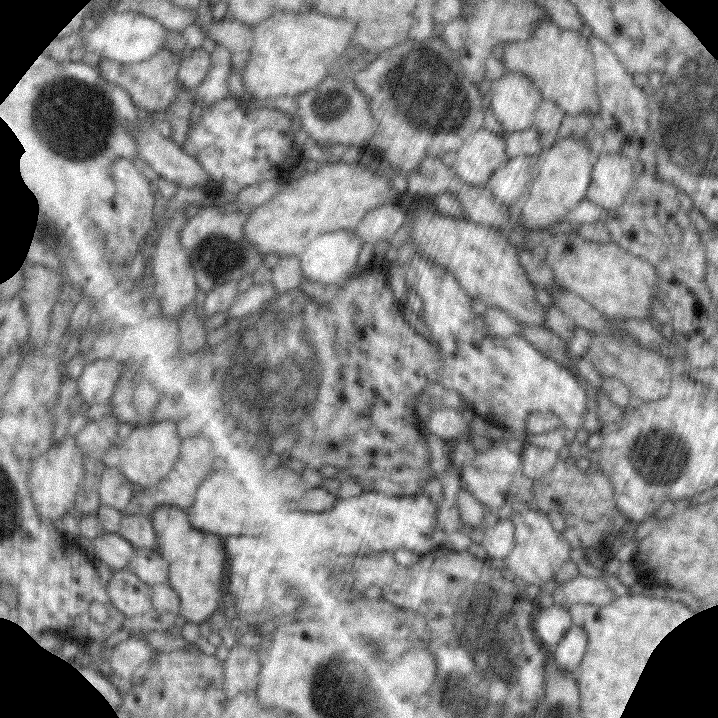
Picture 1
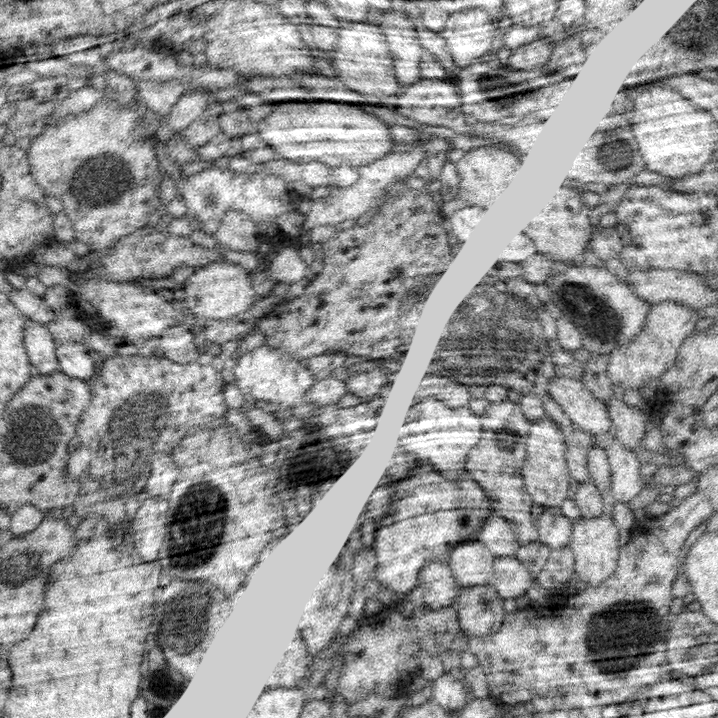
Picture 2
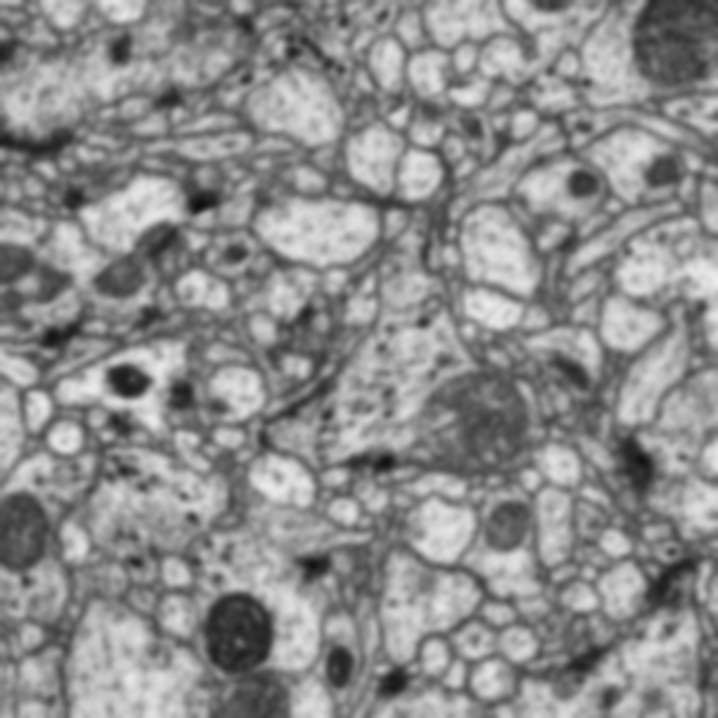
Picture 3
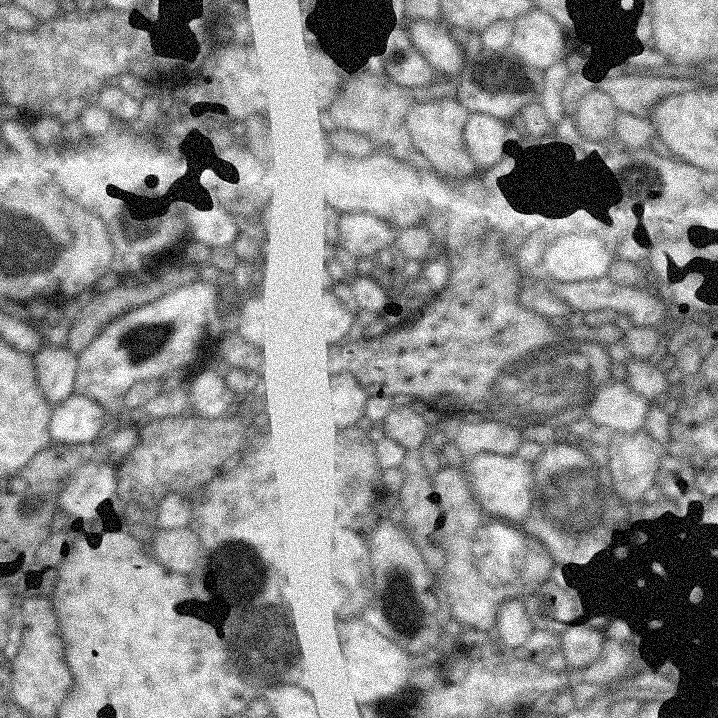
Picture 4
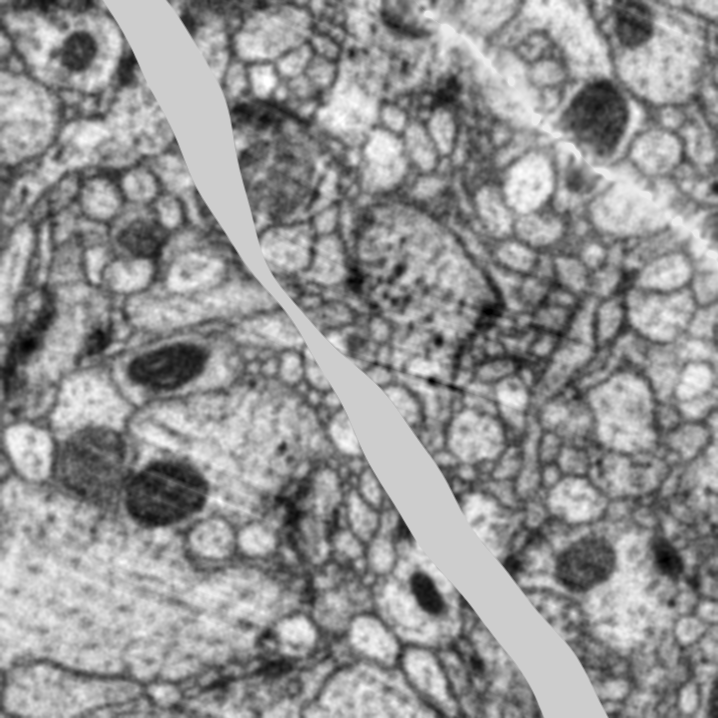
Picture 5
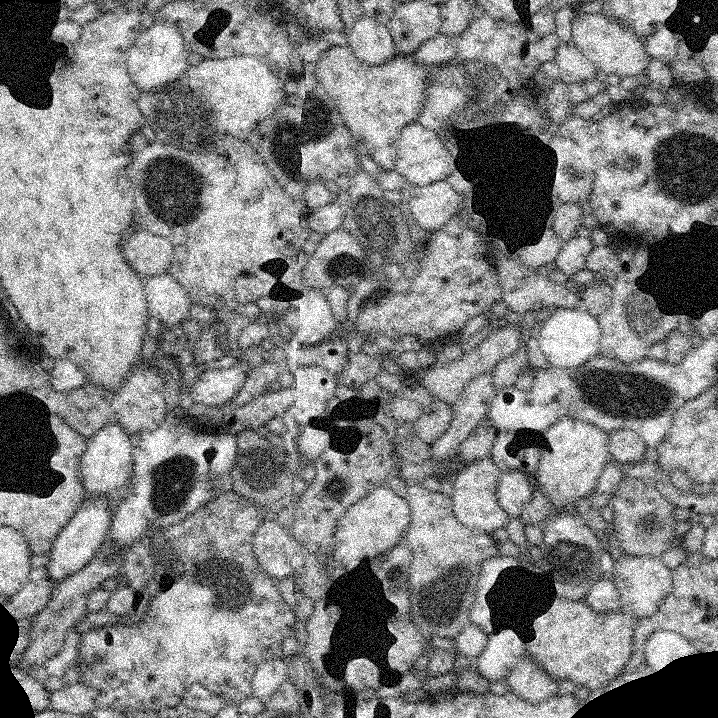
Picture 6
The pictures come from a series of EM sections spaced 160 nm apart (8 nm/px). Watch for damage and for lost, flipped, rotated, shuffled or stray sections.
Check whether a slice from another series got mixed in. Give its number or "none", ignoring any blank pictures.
none

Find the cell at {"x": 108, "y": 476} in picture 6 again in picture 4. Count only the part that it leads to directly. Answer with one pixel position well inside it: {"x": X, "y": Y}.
{"x": 75, "y": 421}

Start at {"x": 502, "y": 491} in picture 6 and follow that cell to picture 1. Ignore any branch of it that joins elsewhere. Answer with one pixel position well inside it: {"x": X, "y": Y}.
{"x": 482, "y": 154}

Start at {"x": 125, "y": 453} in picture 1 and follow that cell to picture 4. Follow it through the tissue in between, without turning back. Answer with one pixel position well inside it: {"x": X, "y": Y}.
{"x": 634, "y": 458}

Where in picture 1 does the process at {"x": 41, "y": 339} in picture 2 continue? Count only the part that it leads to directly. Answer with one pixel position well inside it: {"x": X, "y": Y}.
{"x": 570, "y": 652}

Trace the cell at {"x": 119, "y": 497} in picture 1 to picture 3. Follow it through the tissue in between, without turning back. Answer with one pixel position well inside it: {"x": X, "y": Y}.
{"x": 578, "y": 595}

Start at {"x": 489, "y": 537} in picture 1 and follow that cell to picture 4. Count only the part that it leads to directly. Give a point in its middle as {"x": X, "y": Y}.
{"x": 207, "y": 395}

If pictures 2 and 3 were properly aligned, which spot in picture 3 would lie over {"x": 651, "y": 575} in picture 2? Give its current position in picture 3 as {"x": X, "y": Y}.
{"x": 683, "y": 623}

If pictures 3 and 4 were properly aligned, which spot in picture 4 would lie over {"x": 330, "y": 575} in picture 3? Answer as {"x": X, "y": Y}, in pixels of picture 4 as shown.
{"x": 382, "y": 526}

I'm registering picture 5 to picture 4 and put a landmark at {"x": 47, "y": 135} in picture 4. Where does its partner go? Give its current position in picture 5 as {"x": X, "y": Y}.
{"x": 670, "y": 674}

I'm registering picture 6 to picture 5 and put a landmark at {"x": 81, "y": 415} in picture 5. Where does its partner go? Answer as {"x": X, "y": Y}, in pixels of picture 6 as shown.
{"x": 215, "y": 78}

